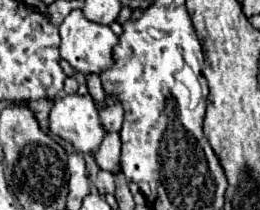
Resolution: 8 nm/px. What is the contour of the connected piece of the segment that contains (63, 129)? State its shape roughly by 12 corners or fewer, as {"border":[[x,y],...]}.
{"border":[[78,93],[54,101],[50,131],[80,153],[106,135],[94,99]]}

